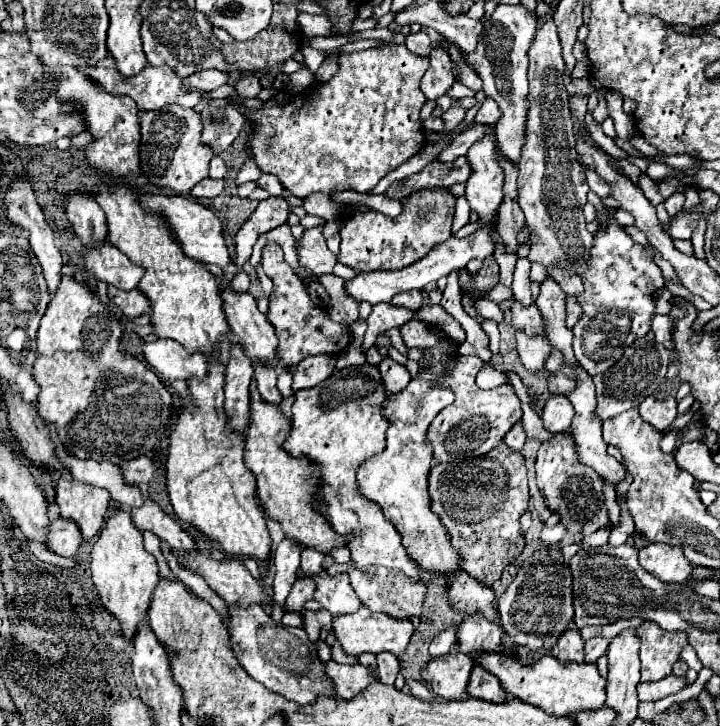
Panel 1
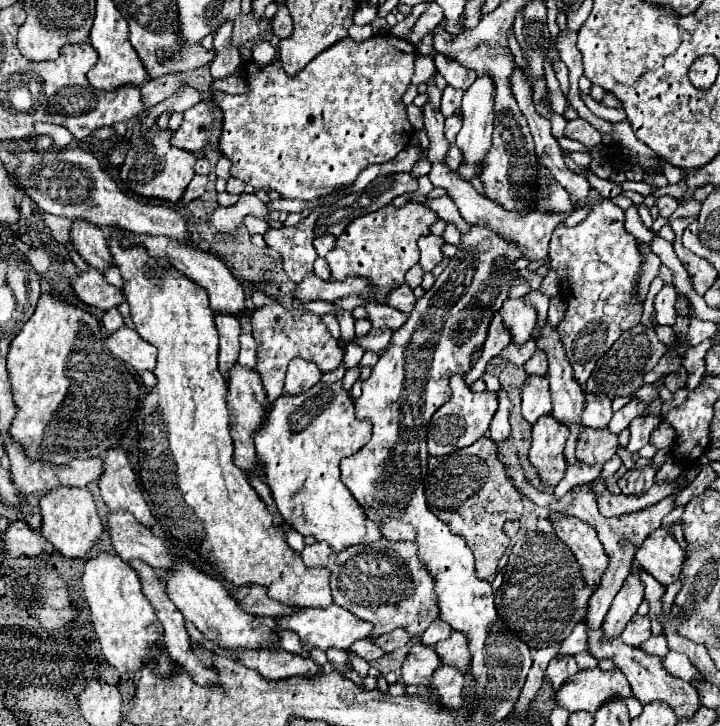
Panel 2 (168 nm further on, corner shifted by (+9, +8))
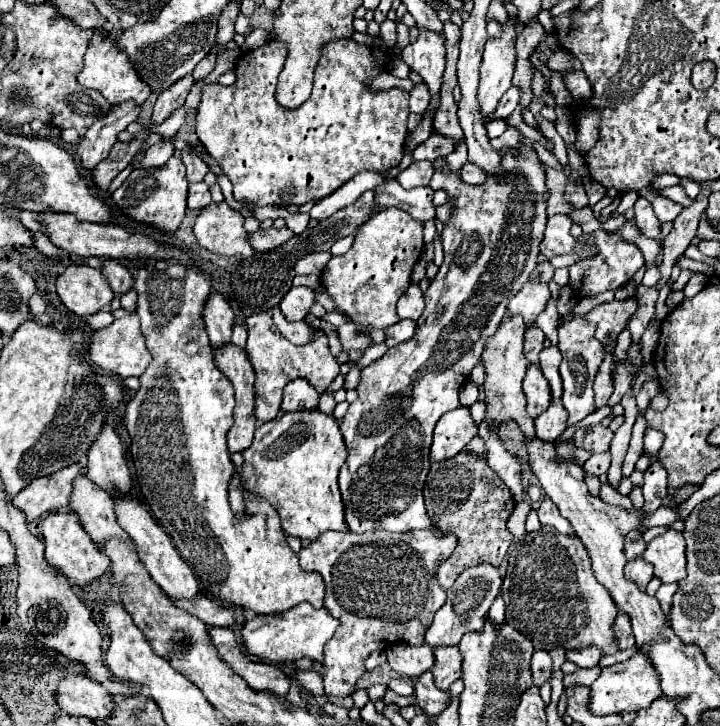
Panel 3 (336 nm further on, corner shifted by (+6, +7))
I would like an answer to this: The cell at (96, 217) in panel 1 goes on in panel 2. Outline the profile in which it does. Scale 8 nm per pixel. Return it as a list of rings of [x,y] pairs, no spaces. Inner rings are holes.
[[[76,219],[76,221],[72,221],[70,241],[72,241],[74,249],[80,253],[80,257],[86,263],[90,263],[92,267],[96,267],[98,271],[102,271],[104,267],[108,267],[112,263],[102,227],[94,225],[86,219]]]

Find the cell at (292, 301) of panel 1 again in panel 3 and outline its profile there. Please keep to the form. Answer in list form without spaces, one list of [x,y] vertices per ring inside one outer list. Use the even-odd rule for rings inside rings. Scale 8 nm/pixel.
[[[269,312],[253,314],[245,322],[247,322],[247,332],[249,332],[245,350],[255,368],[255,376],[257,376],[255,378],[255,418],[261,424],[275,420],[277,414],[281,412],[281,394],[283,394],[283,388],[287,382],[291,382],[295,378],[305,378],[321,394],[339,374],[339,364],[331,356],[327,336],[323,332],[317,332],[317,336],[313,338],[311,344],[295,346],[295,344],[289,344],[279,334]]]

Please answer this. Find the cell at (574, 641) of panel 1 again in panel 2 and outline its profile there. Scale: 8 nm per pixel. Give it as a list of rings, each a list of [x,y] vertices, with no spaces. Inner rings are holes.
[[[556,655],[546,669],[546,677],[550,679],[552,687],[560,687],[562,681],[566,681],[574,673],[578,673],[578,665],[572,655]]]

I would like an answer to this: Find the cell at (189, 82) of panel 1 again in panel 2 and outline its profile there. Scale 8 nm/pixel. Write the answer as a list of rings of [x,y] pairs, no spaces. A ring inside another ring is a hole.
[[[164,75],[158,79],[150,79],[140,87],[142,91],[142,101],[148,103],[148,107],[158,105],[160,101],[172,97],[178,89],[186,87],[186,77],[184,75]]]

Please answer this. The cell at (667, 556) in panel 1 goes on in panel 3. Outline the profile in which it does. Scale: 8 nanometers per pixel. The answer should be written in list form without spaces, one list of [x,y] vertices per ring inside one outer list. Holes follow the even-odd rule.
[[[677,530],[653,538],[643,552],[643,558],[653,564],[655,576],[661,582],[681,582],[685,578],[685,538]]]

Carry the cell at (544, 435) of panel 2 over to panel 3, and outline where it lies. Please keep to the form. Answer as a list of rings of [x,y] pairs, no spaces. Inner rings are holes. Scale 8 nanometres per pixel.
[[[551,400],[549,408],[535,418],[535,434],[541,440],[555,442],[555,438],[559,438],[565,432],[565,416],[567,412],[561,400]]]

